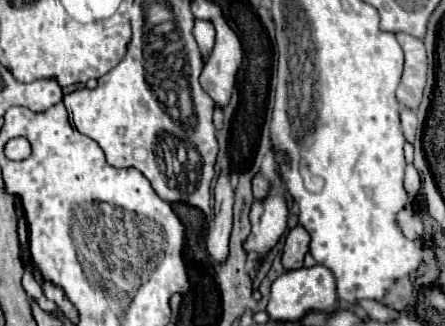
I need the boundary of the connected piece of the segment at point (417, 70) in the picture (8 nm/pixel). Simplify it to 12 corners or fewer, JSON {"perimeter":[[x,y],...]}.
{"perimeter":[[407,33],[395,37],[405,53],[397,99],[415,109],[425,87],[425,45]]}

